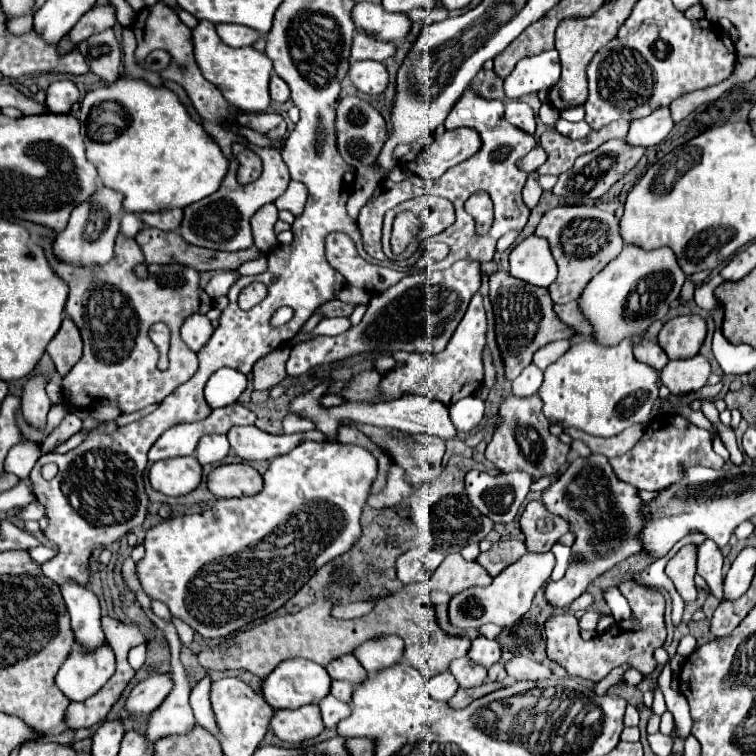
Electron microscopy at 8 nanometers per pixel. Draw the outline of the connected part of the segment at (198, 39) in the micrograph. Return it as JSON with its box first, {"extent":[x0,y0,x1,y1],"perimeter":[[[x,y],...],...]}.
{"extent":[192,20,272,112],"perimeter":[[[200,20],[196,28],[192,28],[194,56],[206,80],[210,80],[216,88],[222,90],[222,96],[242,112],[264,112],[270,104],[268,82],[272,76],[272,60],[254,50],[254,48],[230,48],[226,46],[216,28],[208,20]]]}

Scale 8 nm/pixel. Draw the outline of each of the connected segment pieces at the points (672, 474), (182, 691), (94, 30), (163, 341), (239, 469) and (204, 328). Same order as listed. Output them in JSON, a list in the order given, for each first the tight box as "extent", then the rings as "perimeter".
[{"extent":[610,414,724,490],"perimeter":[[[668,414],[656,418],[644,432],[644,436],[636,442],[636,446],[616,458],[610,458],[610,464],[620,480],[628,480],[638,490],[666,490],[674,482],[684,478],[686,468],[692,466],[706,466],[714,470],[724,468],[724,460],[716,456],[712,450],[712,438],[708,430],[702,430],[682,418],[680,414]]]},{"extent":[144,654,198,746],"perimeter":[[[172,654],[172,666],[168,674],[174,686],[170,694],[164,698],[164,702],[146,720],[144,738],[150,746],[164,736],[190,734],[198,726],[192,714],[192,706],[188,702],[190,692],[192,692],[194,674],[182,666],[178,654]]]},{"extent":[70,6,116,44],"perimeter":[[[100,6],[100,8],[92,8],[88,10],[78,22],[76,26],[70,30],[70,40],[74,44],[80,44],[82,40],[94,36],[94,34],[100,34],[108,28],[112,28],[116,22],[116,16],[114,16],[114,8],[112,6]]]},{"extent":[150,324,170,370],"perimeter":[[[154,324],[150,328],[150,338],[154,340],[154,344],[160,350],[160,362],[158,368],[166,370],[169,366],[168,349],[170,346],[170,330],[166,324]]]},{"extent":[208,464,264,498],"perimeter":[[[222,464],[208,476],[208,488],[218,498],[244,498],[264,488],[262,476],[248,464]]]},{"extent":[180,314,214,352],"perimeter":[[[192,314],[182,322],[180,334],[182,340],[194,350],[198,352],[200,346],[204,346],[204,342],[208,342],[208,338],[212,336],[214,326],[210,324],[210,320],[204,314]]]}]

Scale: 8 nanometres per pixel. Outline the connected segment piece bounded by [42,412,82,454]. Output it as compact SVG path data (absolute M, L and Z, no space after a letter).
M70 412L70 414L60 422L60 426L42 442L42 452L48 454L48 452L50 452L52 448L56 448L58 444L64 444L72 434L80 432L80 428L82 428L82 420L80 420L74 412Z

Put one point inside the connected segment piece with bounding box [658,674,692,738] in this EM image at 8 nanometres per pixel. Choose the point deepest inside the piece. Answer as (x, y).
(676, 703)

